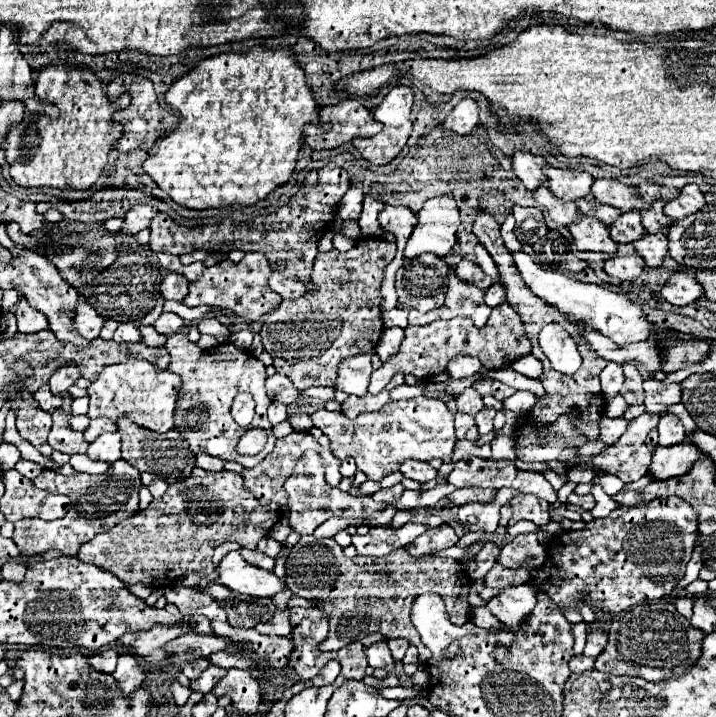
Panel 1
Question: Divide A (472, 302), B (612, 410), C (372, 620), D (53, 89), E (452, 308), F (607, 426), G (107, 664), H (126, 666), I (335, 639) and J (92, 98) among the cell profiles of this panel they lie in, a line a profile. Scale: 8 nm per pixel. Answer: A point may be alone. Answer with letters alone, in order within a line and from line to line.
A E
B
C I
D J
F
G
H

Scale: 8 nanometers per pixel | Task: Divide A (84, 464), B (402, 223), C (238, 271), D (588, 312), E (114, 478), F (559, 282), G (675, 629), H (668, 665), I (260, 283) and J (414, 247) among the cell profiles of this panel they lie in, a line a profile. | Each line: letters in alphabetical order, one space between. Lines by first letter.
A
B
C I
D F
E
G H
J

